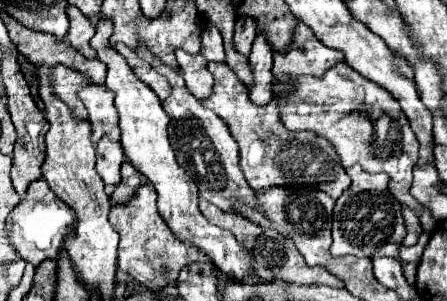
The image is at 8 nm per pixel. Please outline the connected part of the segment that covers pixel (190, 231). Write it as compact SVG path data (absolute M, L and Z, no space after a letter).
M98 20L96 34L90 40L90 46L98 52L98 60L102 60L108 66L106 74L106 86L116 94L114 106L120 114L120 130L122 130L122 146L136 170L140 170L156 188L158 192L158 210L166 224L172 228L178 240L194 244L198 250L204 252L208 260L220 272L234 276L236 280L248 280L252 276L250 266L250 252L240 246L240 242L224 228L218 228L210 224L198 210L198 186L196 182L180 168L176 162L174 150L168 140L168 114L162 110L162 102L158 96L140 80L134 76L132 68L128 68L128 62L112 48L110 44L112 36L112 22Z

